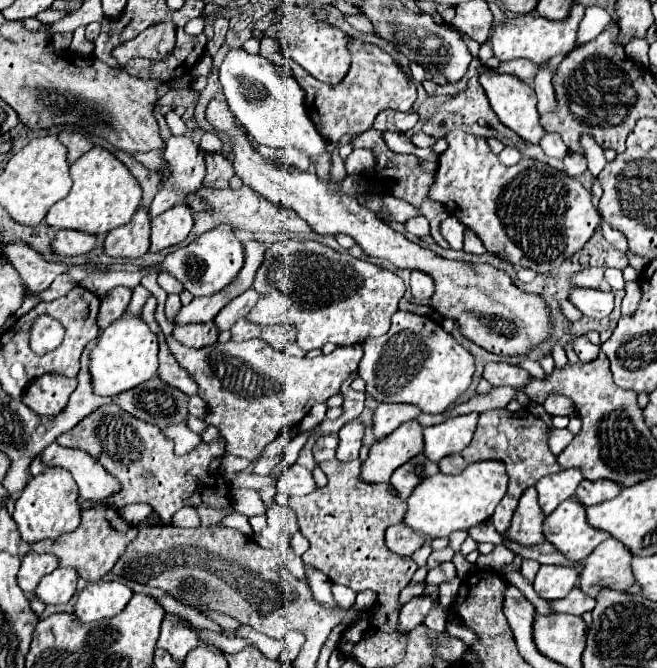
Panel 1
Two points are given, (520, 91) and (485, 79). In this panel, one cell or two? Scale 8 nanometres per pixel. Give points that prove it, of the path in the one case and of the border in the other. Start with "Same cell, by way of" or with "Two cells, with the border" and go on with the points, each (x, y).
Same cell, by way of (518, 88)

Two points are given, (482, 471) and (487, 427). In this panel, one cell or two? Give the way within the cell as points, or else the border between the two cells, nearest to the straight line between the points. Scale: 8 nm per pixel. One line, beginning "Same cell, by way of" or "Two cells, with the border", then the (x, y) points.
Two cells, with the border (443, 472), (449, 475), (460, 474), (469, 465), (484, 460), (503, 462), (509, 478), (508, 491), (506, 497), (495, 509)

